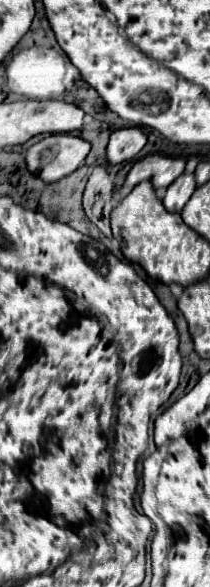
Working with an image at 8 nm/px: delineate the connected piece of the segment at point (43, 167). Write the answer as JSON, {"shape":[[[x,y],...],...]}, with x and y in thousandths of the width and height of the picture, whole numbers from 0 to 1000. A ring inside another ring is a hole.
{"shape":[[[329,227],[233,230],[129,254],[138,291],[186,298],[214,312],[262,312],[290,302],[386,284],[433,257],[433,244]]]}

